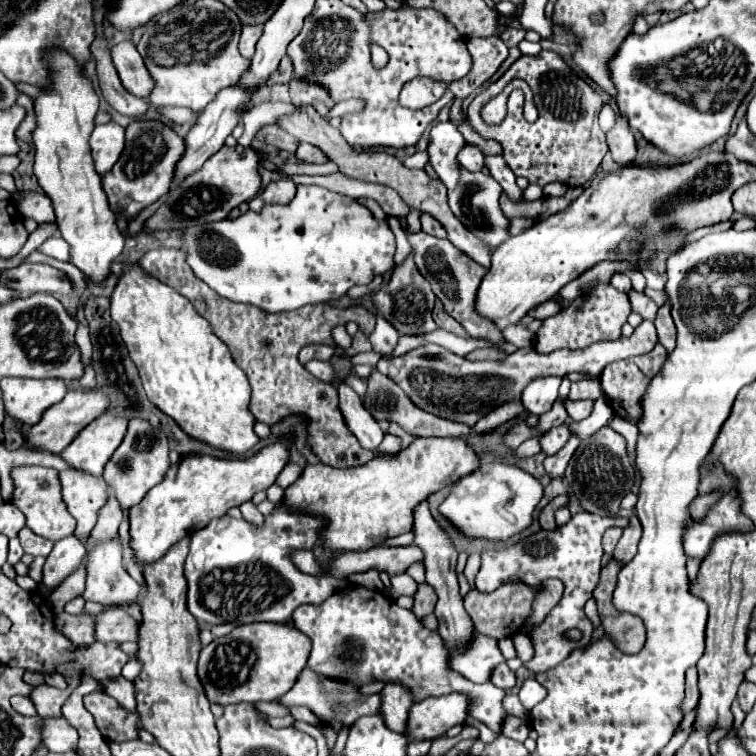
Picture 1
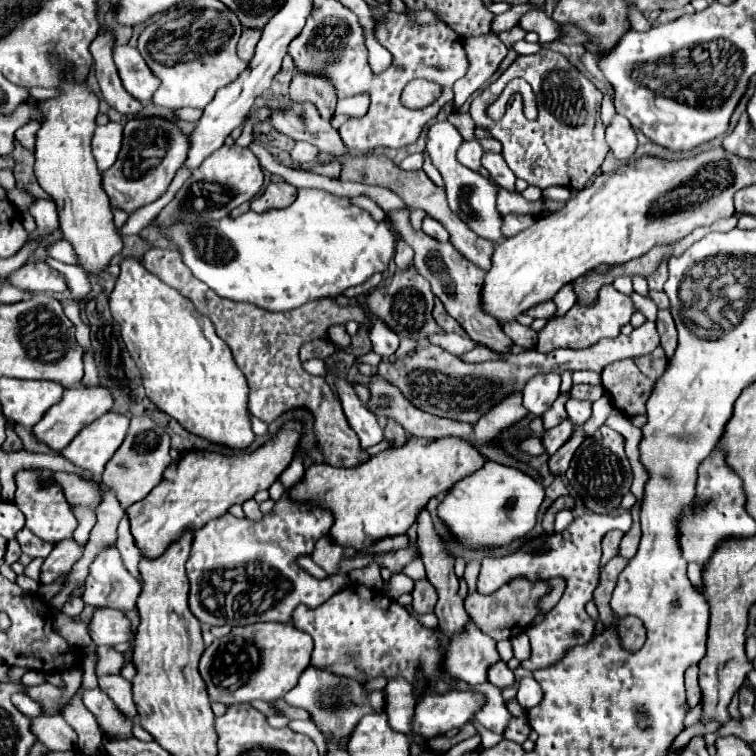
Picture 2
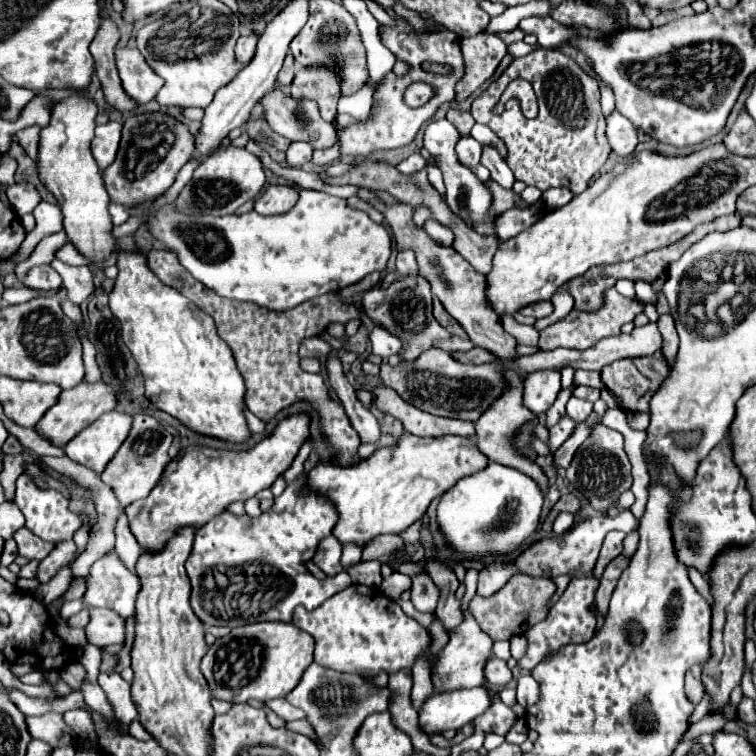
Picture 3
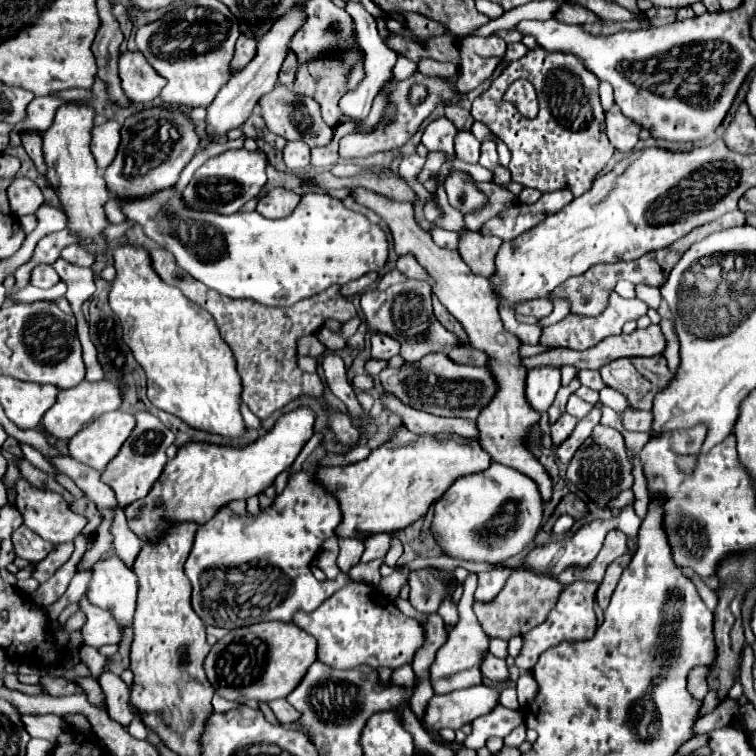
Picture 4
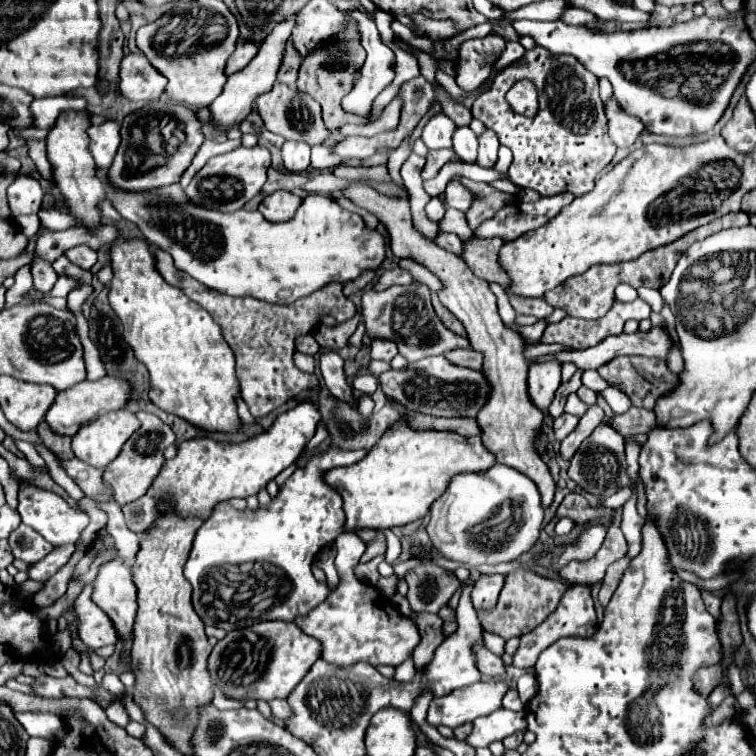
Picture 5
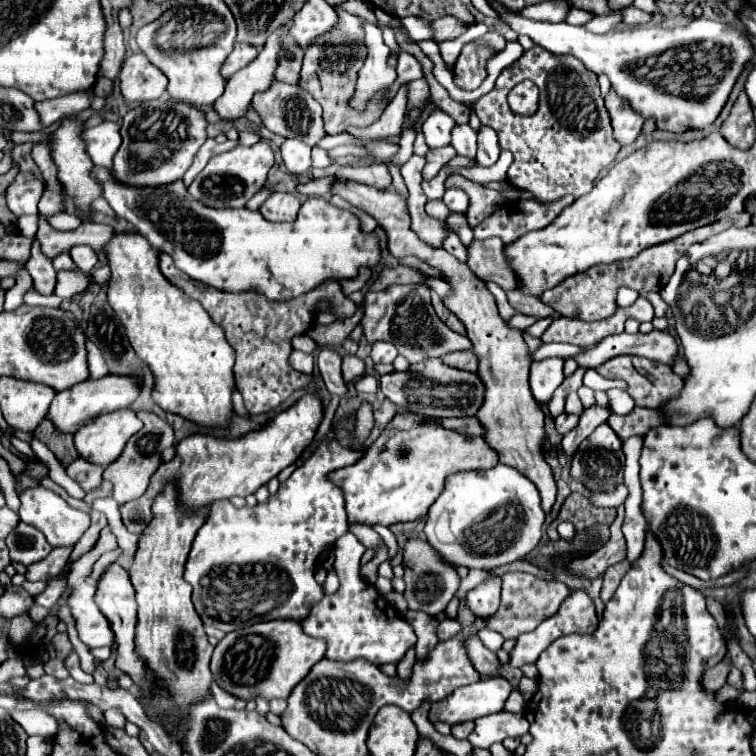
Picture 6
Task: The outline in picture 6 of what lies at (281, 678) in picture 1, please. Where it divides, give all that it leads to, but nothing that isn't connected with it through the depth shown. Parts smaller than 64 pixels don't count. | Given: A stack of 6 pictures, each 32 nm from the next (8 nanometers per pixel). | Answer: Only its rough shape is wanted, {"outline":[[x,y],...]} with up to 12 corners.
{"outline":[[296,620],[226,634],[212,680],[228,694],[286,698],[324,658]]}

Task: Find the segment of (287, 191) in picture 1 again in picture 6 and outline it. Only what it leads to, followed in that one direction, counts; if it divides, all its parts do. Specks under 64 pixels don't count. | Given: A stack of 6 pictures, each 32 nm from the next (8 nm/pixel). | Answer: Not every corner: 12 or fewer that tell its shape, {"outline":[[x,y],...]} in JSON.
{"outline":[[274,192],[260,212],[272,222],[296,218],[300,198]]}

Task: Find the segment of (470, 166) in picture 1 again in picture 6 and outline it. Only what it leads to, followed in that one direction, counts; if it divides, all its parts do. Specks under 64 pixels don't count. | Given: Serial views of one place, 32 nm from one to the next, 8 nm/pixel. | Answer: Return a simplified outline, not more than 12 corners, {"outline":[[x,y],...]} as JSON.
{"outline":[[454,126],[452,146],[458,156],[476,158],[476,132]]}

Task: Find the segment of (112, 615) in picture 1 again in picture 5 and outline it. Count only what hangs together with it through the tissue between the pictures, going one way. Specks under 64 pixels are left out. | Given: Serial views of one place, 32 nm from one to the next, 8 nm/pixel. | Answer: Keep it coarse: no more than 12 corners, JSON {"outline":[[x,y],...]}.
{"outline":[[88,584],[74,600],[78,636],[88,648],[118,642],[112,618],[90,600]]}

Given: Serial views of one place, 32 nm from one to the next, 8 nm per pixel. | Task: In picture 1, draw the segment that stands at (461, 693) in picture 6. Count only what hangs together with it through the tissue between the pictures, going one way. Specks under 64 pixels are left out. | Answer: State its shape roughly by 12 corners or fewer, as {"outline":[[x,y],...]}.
{"outline":[[464,694],[426,698],[410,708],[410,742],[444,736],[468,716]]}

